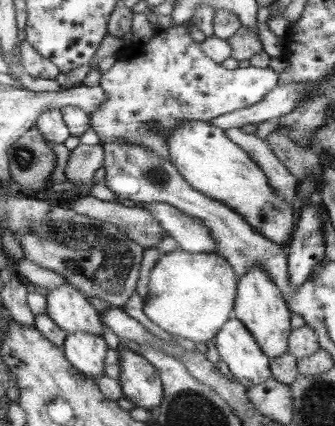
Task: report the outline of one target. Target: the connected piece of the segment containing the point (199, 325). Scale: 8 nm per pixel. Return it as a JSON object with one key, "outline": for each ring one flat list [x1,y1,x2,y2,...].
{"outline":[[180,248,164,254,151,269,143,312,169,335,207,344,229,320,233,302,236,302,235,274,226,258,217,253,197,254]]}

